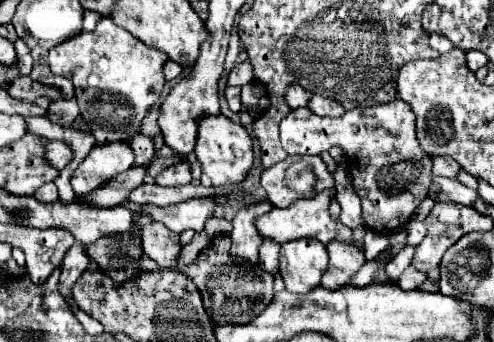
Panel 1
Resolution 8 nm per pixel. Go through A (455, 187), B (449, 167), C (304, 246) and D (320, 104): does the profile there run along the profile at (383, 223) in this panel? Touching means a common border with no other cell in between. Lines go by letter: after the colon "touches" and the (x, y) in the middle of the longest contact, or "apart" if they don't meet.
A: touches (429, 186)
B: touches (431, 167)
C: apart
D: touches (323, 116)

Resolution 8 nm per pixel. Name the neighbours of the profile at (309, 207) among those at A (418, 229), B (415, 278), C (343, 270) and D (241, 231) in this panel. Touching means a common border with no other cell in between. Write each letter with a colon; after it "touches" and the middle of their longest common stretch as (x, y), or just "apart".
A: apart
B: apart
C: touches (340, 240)
D: touches (256, 227)

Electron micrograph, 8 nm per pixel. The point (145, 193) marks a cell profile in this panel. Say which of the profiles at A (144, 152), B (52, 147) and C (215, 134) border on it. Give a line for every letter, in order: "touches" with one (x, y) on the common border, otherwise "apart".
A: apart
B: apart
C: touches (204, 185)

